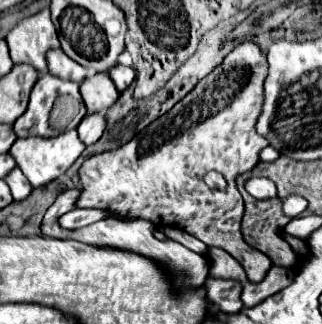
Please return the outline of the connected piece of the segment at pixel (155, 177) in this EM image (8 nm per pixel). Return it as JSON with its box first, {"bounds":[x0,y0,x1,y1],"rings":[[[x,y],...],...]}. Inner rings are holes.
{"bounds":[76,40,270,282],"rings":[[[250,40],[240,42],[224,58],[224,62],[216,66],[206,78],[202,78],[200,84],[188,96],[184,96],[184,100],[180,100],[168,114],[154,120],[128,144],[116,150],[96,154],[82,164],[82,192],[76,200],[76,208],[100,208],[122,218],[144,218],[154,222],[156,226],[182,228],[202,240],[208,248],[214,246],[226,250],[244,266],[246,278],[250,282],[262,282],[270,268],[270,260],[266,254],[250,248],[240,234],[244,200],[236,188],[236,176],[252,170],[260,160],[260,150],[268,146],[268,140],[262,138],[254,128],[262,110],[262,84],[266,78],[266,70],[268,66],[262,50]],[[210,170],[218,170],[220,174],[224,174],[228,182],[224,192],[212,190],[204,184],[204,174]]]}

